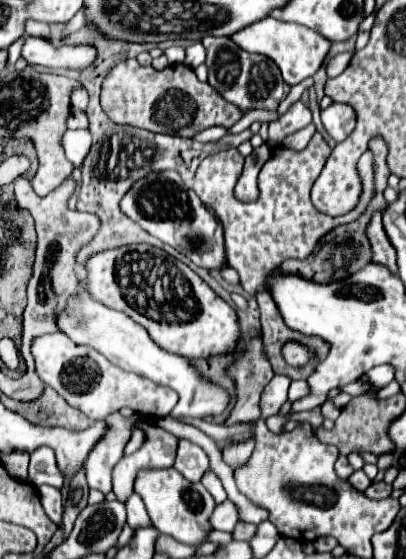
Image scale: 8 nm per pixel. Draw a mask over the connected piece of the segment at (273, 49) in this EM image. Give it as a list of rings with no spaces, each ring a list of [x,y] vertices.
[[[265,18],[263,22],[255,22],[255,24],[239,30],[239,32],[235,32],[233,42],[247,52],[265,54],[271,60],[275,60],[275,64],[281,68],[283,80],[291,86],[313,76],[321,68],[321,64],[323,64],[323,60],[325,60],[325,56],[329,54],[329,48],[331,48],[331,42],[327,38],[319,36],[315,30],[303,28],[299,24],[281,22],[281,20],[275,20],[275,18]]]

